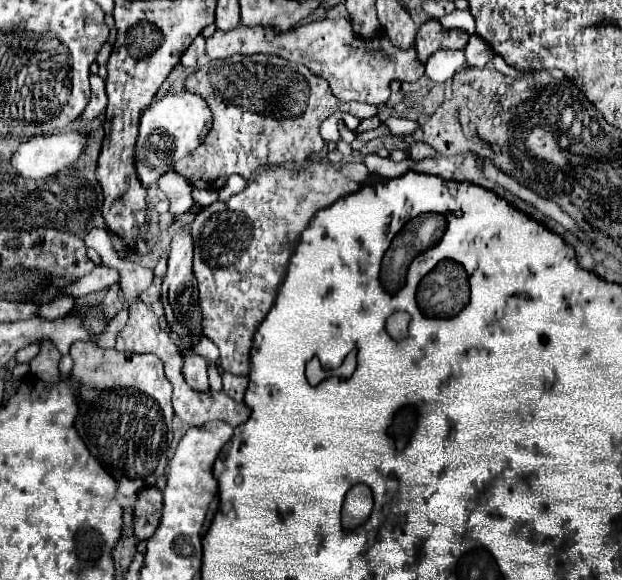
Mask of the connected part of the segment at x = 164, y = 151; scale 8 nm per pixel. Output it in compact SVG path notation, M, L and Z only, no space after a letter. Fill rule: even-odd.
M170 92L162 100L152 102L140 118L140 134L134 152L134 166L138 180L144 188L152 186L162 174L172 170L174 162L194 152L202 140L206 138L208 130L212 128L212 114L204 98L192 92Z

